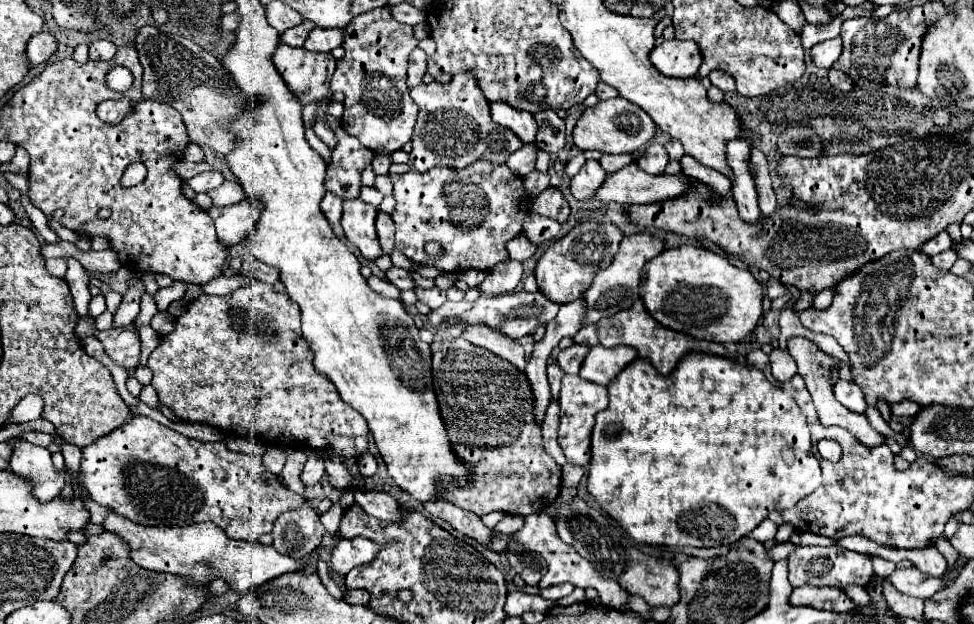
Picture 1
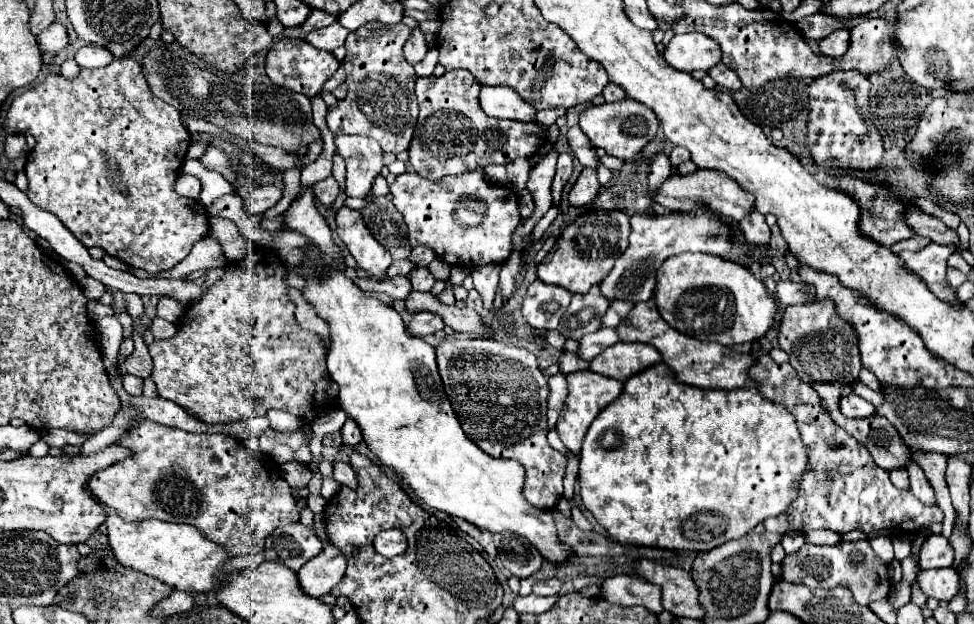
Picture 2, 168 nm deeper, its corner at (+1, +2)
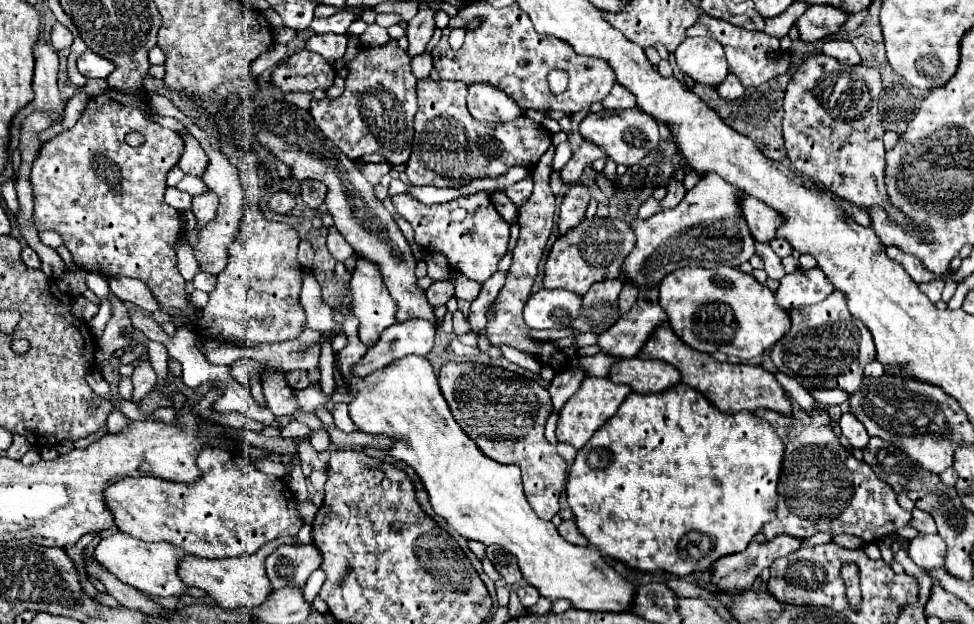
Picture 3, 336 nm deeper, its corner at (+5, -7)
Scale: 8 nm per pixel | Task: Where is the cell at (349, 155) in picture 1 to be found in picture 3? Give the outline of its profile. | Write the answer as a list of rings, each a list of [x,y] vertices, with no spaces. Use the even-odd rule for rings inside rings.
[[[368,162],[368,164],[362,164],[362,166],[360,166],[360,172],[364,174],[364,178],[366,178],[372,186],[376,186],[376,184],[380,184],[380,178],[390,172],[390,168],[392,168],[392,164],[388,164],[388,162],[380,162],[380,164]]]

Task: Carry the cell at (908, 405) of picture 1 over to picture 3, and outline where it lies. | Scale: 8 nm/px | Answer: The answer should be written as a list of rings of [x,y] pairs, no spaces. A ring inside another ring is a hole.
[[[822,390],[822,392],[814,392],[812,398],[820,404],[838,404],[842,408],[848,408],[848,392],[842,392],[842,390]]]

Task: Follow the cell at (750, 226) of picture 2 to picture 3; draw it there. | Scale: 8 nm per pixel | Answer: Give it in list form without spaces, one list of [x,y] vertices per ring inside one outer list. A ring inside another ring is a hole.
[[[756,242],[754,244],[756,248],[756,254],[764,260],[764,270],[766,274],[772,278],[772,280],[780,280],[784,276],[784,268],[780,264],[780,256],[770,248],[770,244],[764,244],[764,242]]]

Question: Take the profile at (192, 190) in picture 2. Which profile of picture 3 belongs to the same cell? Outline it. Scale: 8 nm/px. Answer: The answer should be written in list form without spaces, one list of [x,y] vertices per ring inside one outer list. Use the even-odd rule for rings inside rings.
[[[166,188],[166,196],[164,198],[178,212],[186,212],[186,210],[192,208],[192,196],[188,192],[178,190],[178,188]]]

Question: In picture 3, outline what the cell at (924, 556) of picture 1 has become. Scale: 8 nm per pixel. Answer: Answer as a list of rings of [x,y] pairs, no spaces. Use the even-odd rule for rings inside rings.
[[[918,534],[914,540],[910,540],[910,558],[922,568],[942,568],[944,566],[944,552],[946,544],[938,534]]]

